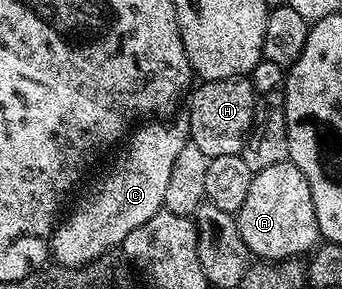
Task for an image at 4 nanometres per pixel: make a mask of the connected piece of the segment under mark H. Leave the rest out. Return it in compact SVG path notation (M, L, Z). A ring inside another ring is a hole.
M231 77L217 81L200 81L197 89L193 91L192 98L188 101L188 122L186 128L188 136L194 147L202 151L202 155L211 159L218 155L234 155L240 153L244 147L244 138L252 128L252 116L256 110L258 89L251 85L248 77Z

